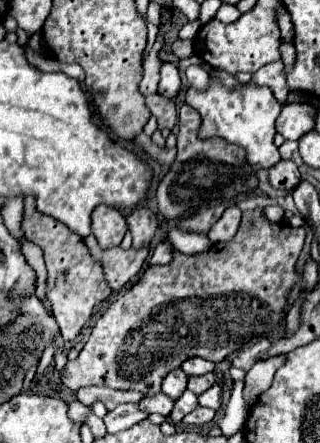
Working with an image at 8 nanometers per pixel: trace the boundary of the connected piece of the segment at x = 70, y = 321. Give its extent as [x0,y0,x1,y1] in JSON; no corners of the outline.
[22,195,112,341]

